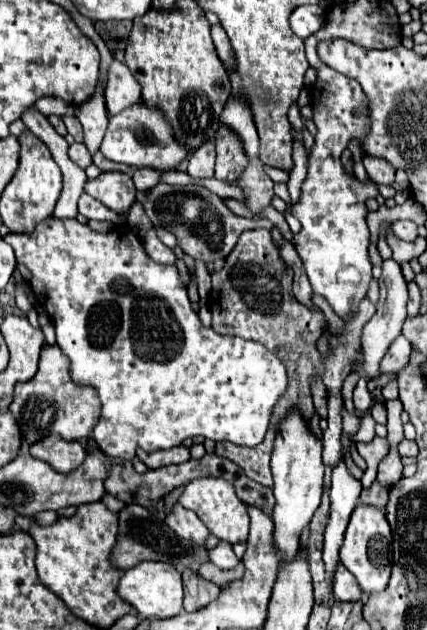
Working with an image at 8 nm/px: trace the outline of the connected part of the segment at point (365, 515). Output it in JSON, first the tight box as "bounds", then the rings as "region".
{"bounds":[339,504,393,594],"region":[[[359,504],[353,510],[339,558],[343,566],[357,578],[365,594],[377,594],[383,588],[387,588],[393,562],[389,562],[391,560],[391,528],[383,510],[375,506],[363,506],[363,504]]]}

